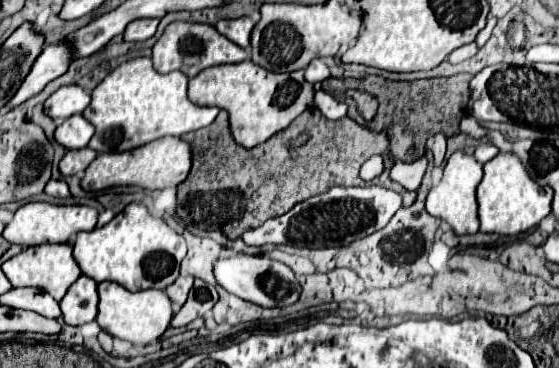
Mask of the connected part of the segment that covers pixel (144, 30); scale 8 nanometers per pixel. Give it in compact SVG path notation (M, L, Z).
M135 19L125 27L123 39L125 41L145 41L155 35L159 19Z

